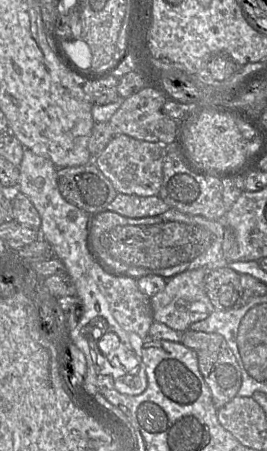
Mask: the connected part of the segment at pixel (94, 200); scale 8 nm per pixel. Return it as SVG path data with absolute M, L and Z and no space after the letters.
M93 160L85 165L57 168L57 183L63 198L90 216L101 211L106 211L106 206L117 195L117 191L110 180L101 173Z

